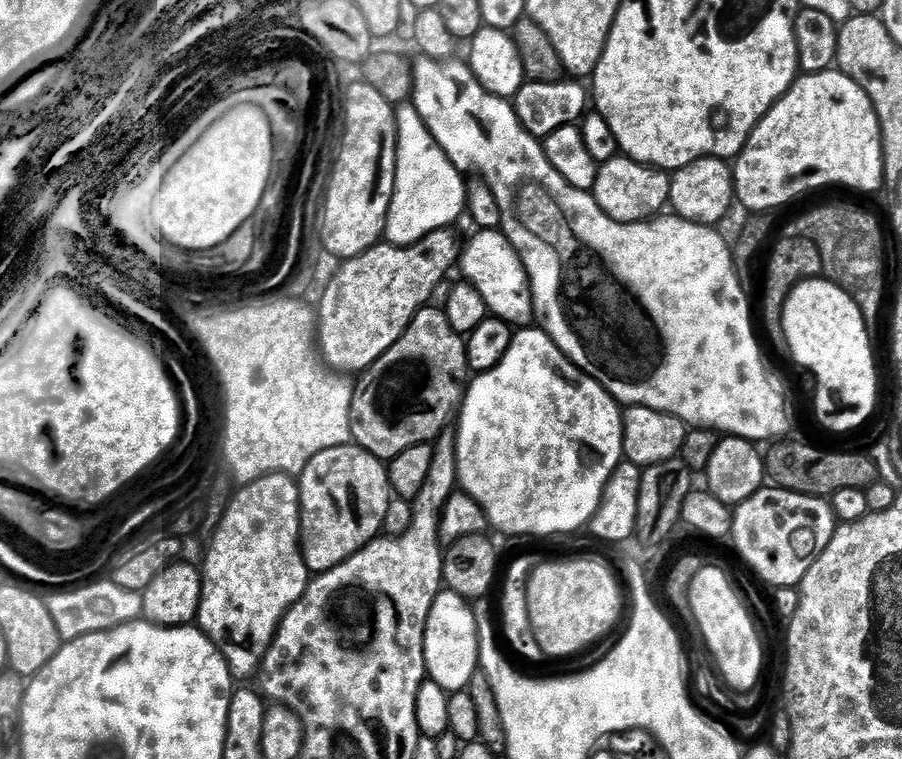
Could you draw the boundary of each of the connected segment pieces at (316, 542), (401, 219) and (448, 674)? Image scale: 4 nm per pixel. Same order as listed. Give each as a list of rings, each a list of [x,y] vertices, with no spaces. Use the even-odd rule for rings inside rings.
[[[349,442],[342,446],[334,446],[330,450],[322,450],[322,454],[314,454],[310,462],[299,473],[300,485],[300,547],[304,553],[304,561],[309,573],[329,572],[339,564],[344,564],[372,543],[385,531],[388,504],[394,499],[389,487],[389,469],[385,461],[370,454],[356,443]]]
[[[410,102],[399,105],[396,108],[394,198],[384,227],[387,243],[408,248],[439,228],[452,228],[455,220],[465,215],[468,203],[466,180],[460,176],[463,176],[461,169],[455,168],[452,159],[440,149],[416,107]]]
[[[441,590],[434,598],[434,606],[430,608],[430,618],[426,622],[424,657],[427,675],[450,694],[465,691],[480,668],[480,628],[476,625],[476,614],[473,605],[457,592]]]

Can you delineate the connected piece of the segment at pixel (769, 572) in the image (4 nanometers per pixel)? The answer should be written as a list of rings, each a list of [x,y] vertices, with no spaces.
[[[765,486],[735,505],[730,540],[736,543],[741,558],[773,589],[796,588],[816,557],[826,550],[837,527],[837,516],[827,499]]]

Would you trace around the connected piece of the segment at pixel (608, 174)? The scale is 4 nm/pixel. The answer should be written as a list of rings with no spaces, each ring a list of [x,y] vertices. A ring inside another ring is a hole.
[[[623,154],[599,165],[599,169],[591,193],[596,197],[598,206],[610,218],[623,224],[643,224],[645,220],[659,217],[669,207],[668,195],[672,182],[667,171],[651,168],[649,164],[640,164]]]

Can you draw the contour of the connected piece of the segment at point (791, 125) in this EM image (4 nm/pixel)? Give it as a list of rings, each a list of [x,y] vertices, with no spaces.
[[[839,70],[809,72],[796,79],[788,93],[757,122],[731,170],[735,199],[752,214],[771,213],[771,208],[780,208],[815,188],[828,188],[831,184],[857,188],[860,192],[876,192],[886,184],[880,119],[862,86],[846,73]]]

